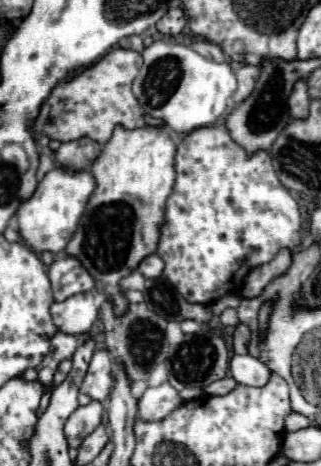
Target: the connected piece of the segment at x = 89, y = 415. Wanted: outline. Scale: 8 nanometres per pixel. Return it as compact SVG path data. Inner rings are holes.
M93 400L87 406L79 406L65 422L65 438L69 446L79 448L83 438L101 424L101 416L103 416L103 406L97 400Z

